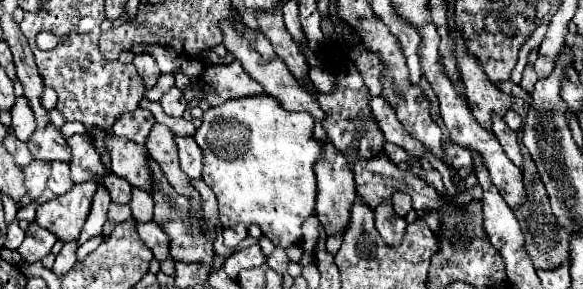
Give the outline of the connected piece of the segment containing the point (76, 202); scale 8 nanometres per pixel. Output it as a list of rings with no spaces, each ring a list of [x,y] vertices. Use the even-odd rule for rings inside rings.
[[[86,181],[74,185],[64,197],[54,197],[52,201],[38,205],[36,223],[48,231],[52,231],[60,241],[68,243],[78,239],[84,221],[88,219],[92,193],[96,191],[98,181]]]

